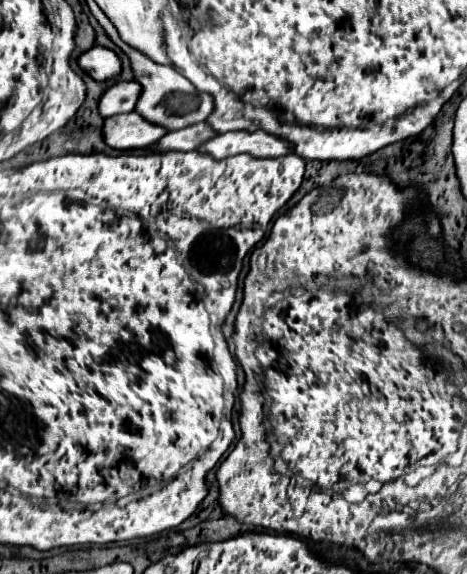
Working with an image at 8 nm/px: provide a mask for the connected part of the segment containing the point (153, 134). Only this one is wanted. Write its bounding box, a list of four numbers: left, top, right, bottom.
[103,112,169,150]

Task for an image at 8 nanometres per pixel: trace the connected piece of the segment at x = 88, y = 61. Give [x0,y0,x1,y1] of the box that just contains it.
[79,46,121,82]

